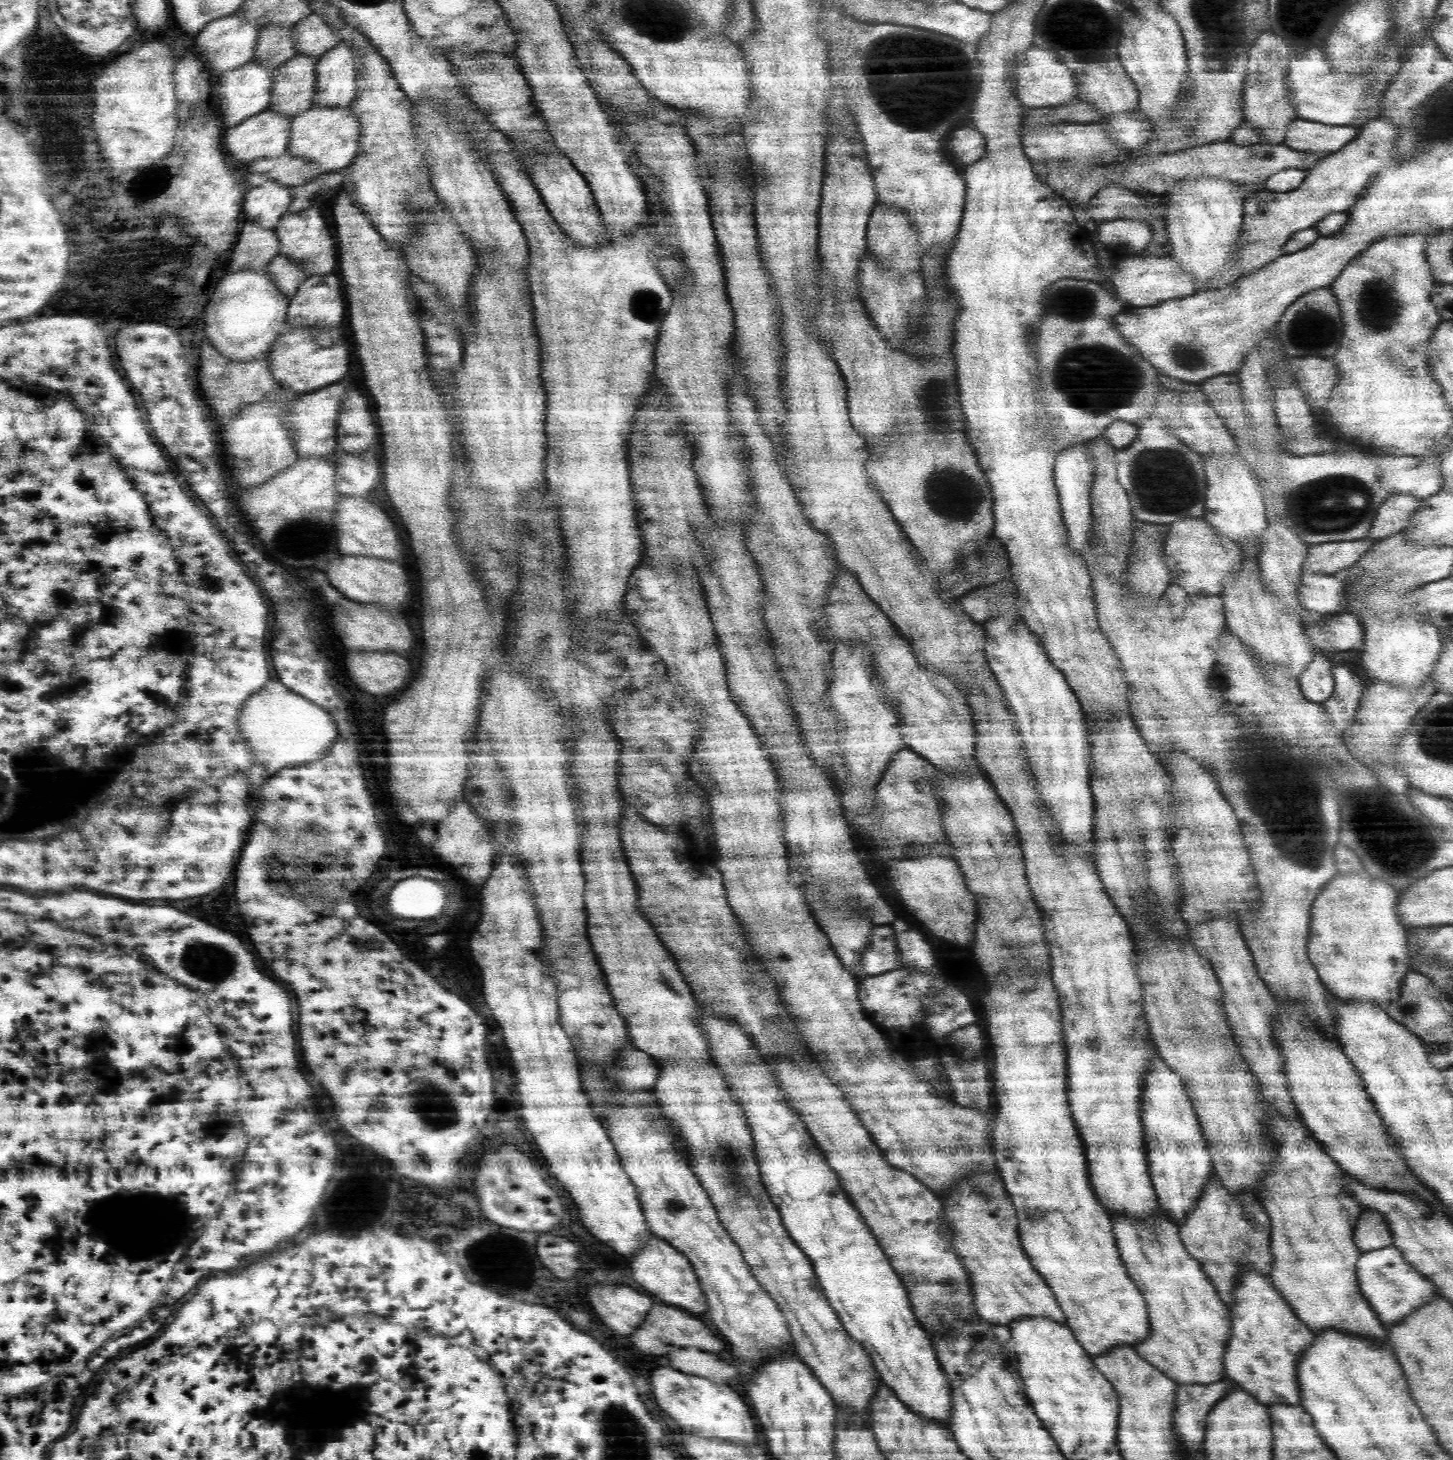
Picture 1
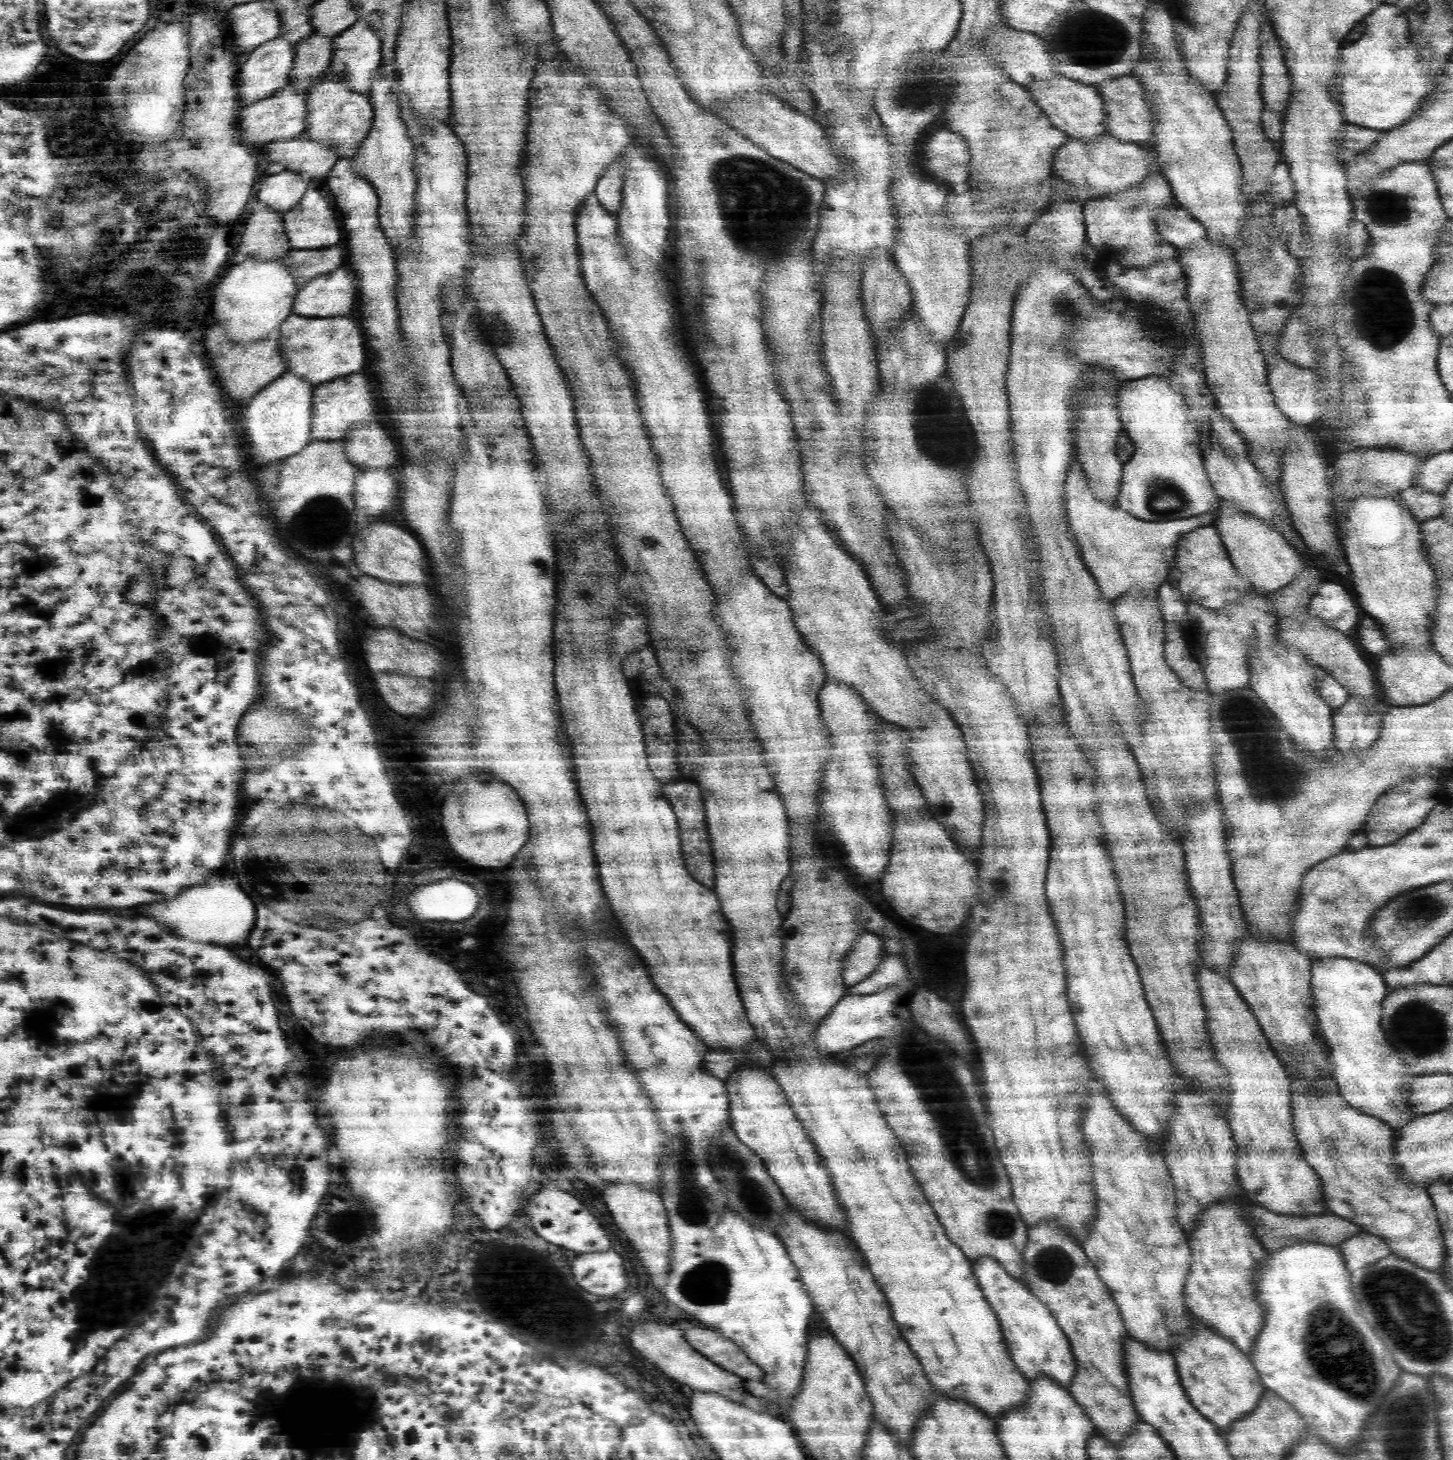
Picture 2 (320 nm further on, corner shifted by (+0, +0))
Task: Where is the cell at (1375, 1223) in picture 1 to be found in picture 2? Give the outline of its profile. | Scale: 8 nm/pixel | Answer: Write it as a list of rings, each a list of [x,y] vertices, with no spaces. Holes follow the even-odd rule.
[[[1360,1230],[1358,1235],[1352,1235],[1350,1239],[1338,1246],[1338,1249],[1342,1252],[1347,1270],[1351,1274],[1393,1255],[1386,1242],[1364,1230]]]

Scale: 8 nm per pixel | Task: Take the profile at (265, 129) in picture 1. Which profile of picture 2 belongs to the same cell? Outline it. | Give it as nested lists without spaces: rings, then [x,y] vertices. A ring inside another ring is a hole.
[[[287,84],[278,89],[272,98],[262,99],[262,102],[254,102],[254,106],[246,106],[240,114],[240,132],[246,142],[258,144],[258,142],[272,142],[286,138],[300,137],[306,126],[306,98],[305,92],[297,92],[294,86]]]

